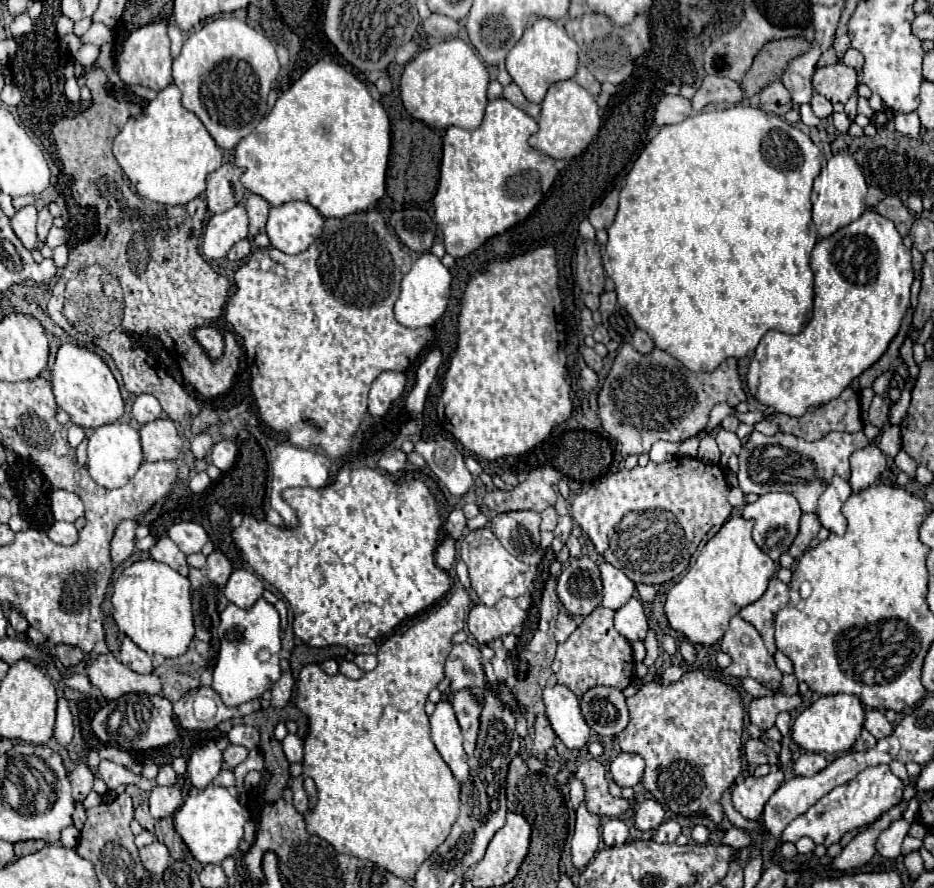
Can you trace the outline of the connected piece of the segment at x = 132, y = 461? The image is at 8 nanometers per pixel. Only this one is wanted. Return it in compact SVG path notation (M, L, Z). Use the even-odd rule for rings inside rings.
M109 423L103 427L97 427L89 433L89 457L87 457L87 469L89 475L93 477L95 483L107 489L123 487L127 485L133 477L135 471L143 463L143 453L141 453L141 441L139 441L139 431L131 427L129 423Z

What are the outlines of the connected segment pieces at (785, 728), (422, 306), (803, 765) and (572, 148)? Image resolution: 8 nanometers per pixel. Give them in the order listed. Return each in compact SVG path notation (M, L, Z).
M781 713L781 715L777 717L777 729L779 729L781 735L783 735L783 741L781 741L783 751L787 751L787 745L791 743L791 739L789 739L789 727L791 727L791 717L789 717L789 713Z
M425 251L411 267L411 271L401 281L401 295L395 303L395 317L405 327L427 327L433 325L447 309L451 295L451 273L449 269L431 253Z
M803 753L797 761L793 761L795 775L815 775L827 767L827 759L819 753Z
M573 79L557 81L549 87L543 103L541 103L541 117L539 117L539 131L531 135L531 147L543 151L553 159L573 159L581 155L589 143L597 137L601 127L599 107L595 99L589 95L587 89L577 85Z

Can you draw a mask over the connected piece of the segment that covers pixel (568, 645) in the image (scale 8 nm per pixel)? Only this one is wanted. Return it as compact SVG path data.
M599 605L591 615L583 619L583 623L569 635L569 639L557 647L551 669L559 685L567 685L577 697L583 697L585 691L597 685L625 689L633 681L633 665L635 661L631 643L615 631L613 611Z

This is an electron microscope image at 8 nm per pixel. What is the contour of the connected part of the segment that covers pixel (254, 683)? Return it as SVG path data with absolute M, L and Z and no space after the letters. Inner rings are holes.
M263 597L251 609L241 609L229 603L221 613L219 625L219 657L213 669L213 689L221 695L223 703L237 707L251 699L259 699L281 677L281 625L277 609Z

